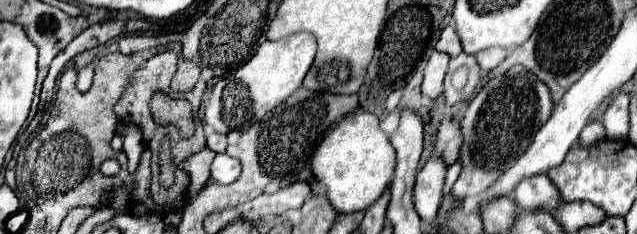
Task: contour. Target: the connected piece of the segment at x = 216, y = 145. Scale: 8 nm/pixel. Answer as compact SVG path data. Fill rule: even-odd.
M211 132L207 136L207 148L211 148L213 152L225 152L225 148L227 148L227 136Z

